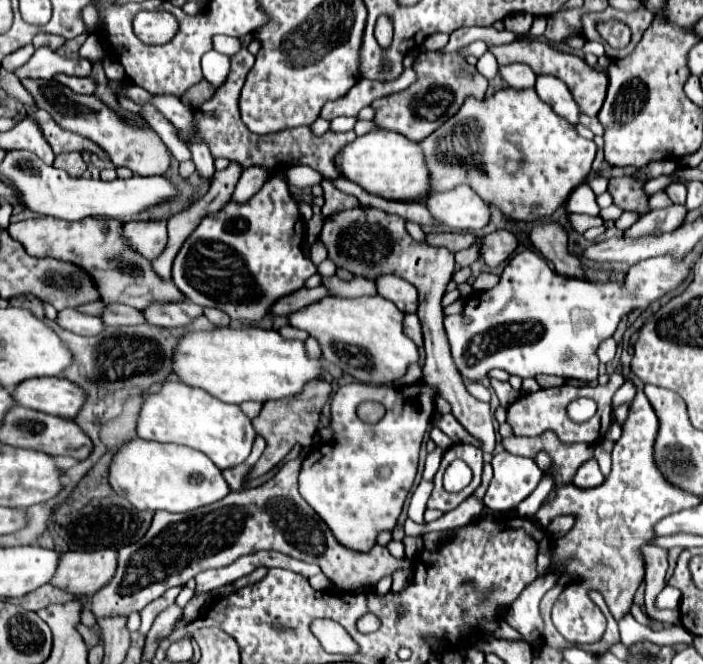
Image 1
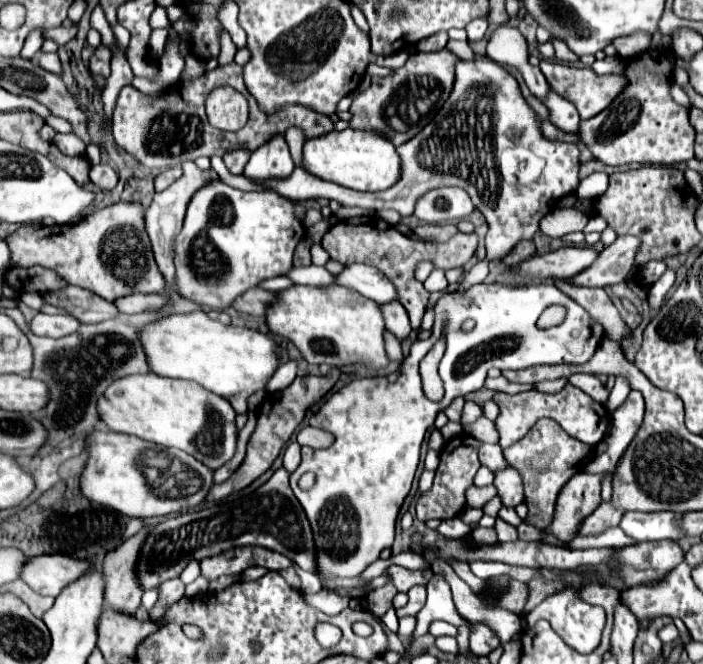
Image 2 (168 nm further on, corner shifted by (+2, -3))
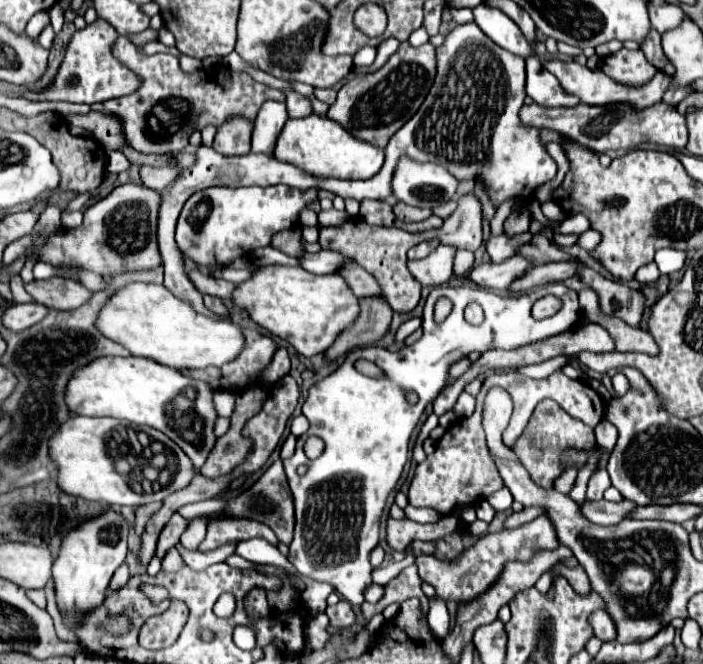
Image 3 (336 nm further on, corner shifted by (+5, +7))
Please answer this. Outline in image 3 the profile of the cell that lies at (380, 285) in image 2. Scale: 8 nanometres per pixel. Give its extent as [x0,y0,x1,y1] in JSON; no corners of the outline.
[298,251,352,275]

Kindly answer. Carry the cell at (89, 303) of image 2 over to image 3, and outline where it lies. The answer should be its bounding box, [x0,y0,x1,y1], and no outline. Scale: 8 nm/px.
[26,279,90,309]

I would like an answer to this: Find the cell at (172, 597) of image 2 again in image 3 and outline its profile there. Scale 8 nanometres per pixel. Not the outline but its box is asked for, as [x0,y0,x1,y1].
[162,547,184,571]

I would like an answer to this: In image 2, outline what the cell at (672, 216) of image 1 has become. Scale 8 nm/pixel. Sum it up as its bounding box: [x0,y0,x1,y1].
[573,235,641,287]

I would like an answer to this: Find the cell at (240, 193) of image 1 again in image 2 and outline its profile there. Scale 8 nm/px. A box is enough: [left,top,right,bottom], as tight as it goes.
[243,139,295,183]

